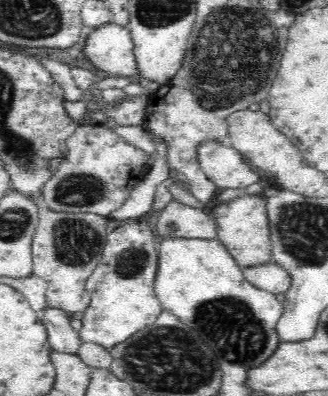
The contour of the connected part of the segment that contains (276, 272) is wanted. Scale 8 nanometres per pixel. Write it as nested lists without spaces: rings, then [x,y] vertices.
[[[272,260],[241,267],[241,271],[250,284],[274,294],[283,294],[290,284],[290,275]]]

